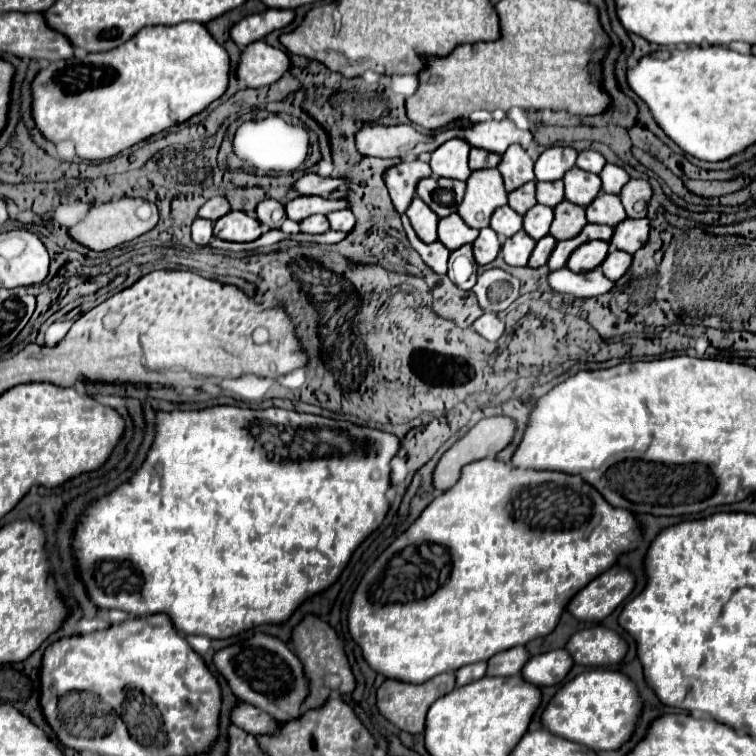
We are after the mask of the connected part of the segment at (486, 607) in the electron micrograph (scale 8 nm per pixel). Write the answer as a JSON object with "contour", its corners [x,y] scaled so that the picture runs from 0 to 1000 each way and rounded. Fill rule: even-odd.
{"contour":[[[640,606],[614,616],[603,643],[574,659],[571,667],[558,677],[558,683],[532,709],[526,709],[521,720],[487,751],[487,757],[481,759],[481,770],[474,775],[466,791],[460,812],[463,839],[476,852],[489,884],[495,884],[497,889],[513,897],[526,897],[532,902],[563,902],[585,889],[601,889],[616,878],[648,873],[659,862],[680,854],[693,854],[714,841],[725,841],[746,812],[743,802],[749,802],[749,796],[754,796],[754,791],[759,791],[759,786],[765,786],[765,780],[775,775],[775,770],[783,770],[794,757],[810,751],[820,733],[844,725],[849,714],[849,698],[841,683],[831,675],[804,669],[796,653],[791,653],[791,648],[786,648],[786,643],[780,643],[767,630],[754,630],[733,622],[680,619],[677,614],[669,614],[659,606]]]}

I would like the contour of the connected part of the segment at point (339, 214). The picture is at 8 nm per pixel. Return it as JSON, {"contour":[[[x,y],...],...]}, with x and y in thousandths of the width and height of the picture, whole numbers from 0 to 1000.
{"contour":[[[463,278],[437,280],[434,291],[437,291],[439,304],[458,304],[458,307],[463,307],[468,302],[468,296],[471,296],[471,286]]]}

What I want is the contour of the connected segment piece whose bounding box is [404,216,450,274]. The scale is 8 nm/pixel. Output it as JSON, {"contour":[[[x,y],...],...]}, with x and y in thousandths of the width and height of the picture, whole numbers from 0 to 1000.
{"contour":[[[534,286],[534,304],[537,304],[537,312],[545,323],[545,328],[558,339],[558,344],[577,360],[577,362],[590,362],[593,360],[593,339],[595,339],[595,331],[585,323],[561,323],[550,307],[545,304],[542,294],[537,291]]]}

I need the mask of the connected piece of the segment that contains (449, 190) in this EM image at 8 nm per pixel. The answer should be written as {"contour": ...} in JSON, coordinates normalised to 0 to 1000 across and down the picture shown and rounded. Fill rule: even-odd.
{"contour":[[[561,235],[553,249],[550,257],[582,286],[593,286],[598,280],[603,280],[606,267],[611,267],[616,254],[616,241],[606,241],[606,238],[593,238],[593,235]]]}

